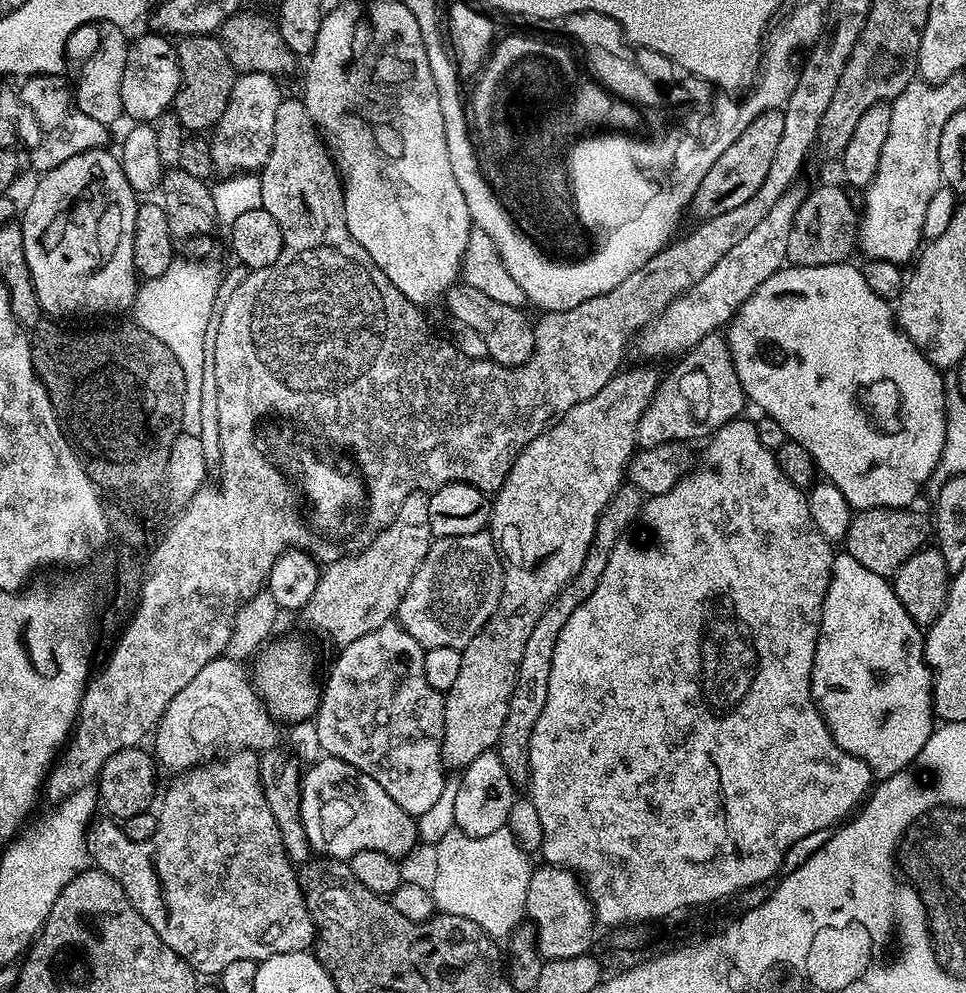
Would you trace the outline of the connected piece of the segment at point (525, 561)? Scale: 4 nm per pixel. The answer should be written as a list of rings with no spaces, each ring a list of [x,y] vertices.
[[[652,368],[621,370],[610,383],[602,386],[594,398],[578,402],[569,412],[551,425],[538,438],[534,438],[517,456],[504,479],[504,484],[491,501],[490,532],[504,561],[504,596],[500,608],[488,619],[488,625],[463,648],[462,670],[446,694],[444,709],[444,763],[449,769],[463,770],[478,754],[493,751],[499,745],[506,722],[512,695],[516,689],[516,665],[522,662],[527,639],[538,620],[553,600],[575,580],[582,570],[596,527],[608,503],[626,480],[629,460],[637,451],[636,431],[646,406],[654,398],[661,373]]]

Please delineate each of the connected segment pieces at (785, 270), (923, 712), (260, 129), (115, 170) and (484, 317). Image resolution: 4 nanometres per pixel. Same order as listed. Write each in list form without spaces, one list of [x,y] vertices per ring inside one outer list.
[[[852,262],[843,264],[831,264],[830,266],[806,266],[798,268],[785,266],[779,268],[742,306],[737,309],[736,315],[726,325],[726,339],[728,349],[732,355],[734,366],[738,370],[738,378],[744,387],[744,395],[752,400],[761,409],[765,416],[772,416],[787,439],[798,442],[812,455],[812,461],[817,469],[826,475],[827,483],[838,486],[846,498],[846,502],[853,510],[865,508],[908,508],[916,500],[923,484],[931,481],[934,470],[940,461],[940,455],[944,453],[948,421],[946,419],[946,399],[944,400],[944,380],[941,369],[934,367],[920,351],[920,347],[909,338],[899,326],[894,308],[889,301],[883,300],[866,282],[863,271],[856,268]]]
[[[838,554],[832,560],[832,577],[826,590],[820,637],[812,667],[812,697],[838,746],[866,762],[873,777],[887,778],[908,767],[926,746],[934,727],[932,671],[924,660],[921,625],[906,614],[898,594],[885,577],[866,570],[858,558]]]
[[[245,72],[237,75],[226,114],[216,124],[211,137],[213,166],[221,177],[241,172],[259,173],[270,158],[275,140],[275,115],[282,99],[281,81],[265,72]]]
[[[92,149],[76,154],[67,162],[62,162],[54,170],[43,173],[39,177],[40,185],[28,204],[28,209],[22,212],[22,227],[24,230],[24,245],[26,246],[26,262],[30,266],[34,288],[38,294],[41,313],[52,318],[64,318],[60,316],[76,316],[79,312],[124,312],[133,307],[138,291],[138,273],[136,271],[136,255],[134,254],[134,242],[136,241],[136,209],[138,207],[138,194],[130,186],[126,174],[120,165],[120,157],[115,151],[109,149]]]
[[[457,282],[444,293],[442,304],[448,307],[448,312],[460,324],[465,324],[478,339],[484,343],[487,359],[495,364],[501,364],[504,368],[517,368],[532,357],[534,346],[533,321],[528,321],[528,316],[523,307],[503,305],[502,302],[494,302],[489,295],[482,290],[475,289],[465,282]]]

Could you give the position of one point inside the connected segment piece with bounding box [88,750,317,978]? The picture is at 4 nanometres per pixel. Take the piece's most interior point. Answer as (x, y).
(215, 880)

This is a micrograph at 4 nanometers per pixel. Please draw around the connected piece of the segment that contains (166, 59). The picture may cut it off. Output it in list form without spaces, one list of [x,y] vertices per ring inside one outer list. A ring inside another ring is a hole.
[[[151,35],[140,36],[137,40],[131,41],[126,58],[126,70],[122,76],[123,115],[129,116],[129,121],[132,122],[156,122],[159,120],[161,115],[167,113],[175,105],[176,95],[180,89],[180,54],[177,45],[167,35]]]

